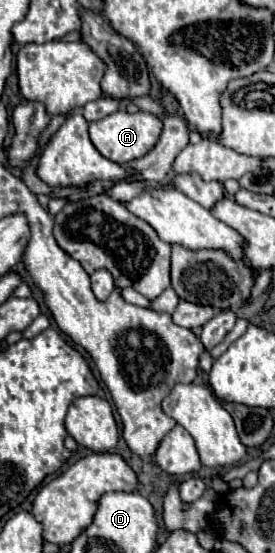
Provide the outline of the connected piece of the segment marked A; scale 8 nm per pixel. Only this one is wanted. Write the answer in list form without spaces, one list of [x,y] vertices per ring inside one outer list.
[[[124,109],[112,113],[100,121],[92,121],[90,129],[88,129],[90,141],[100,151],[100,155],[104,155],[106,159],[120,163],[120,165],[146,155],[156,145],[160,131],[162,131],[162,121],[156,115],[146,113],[146,111],[138,111],[138,113],[130,115]]]

